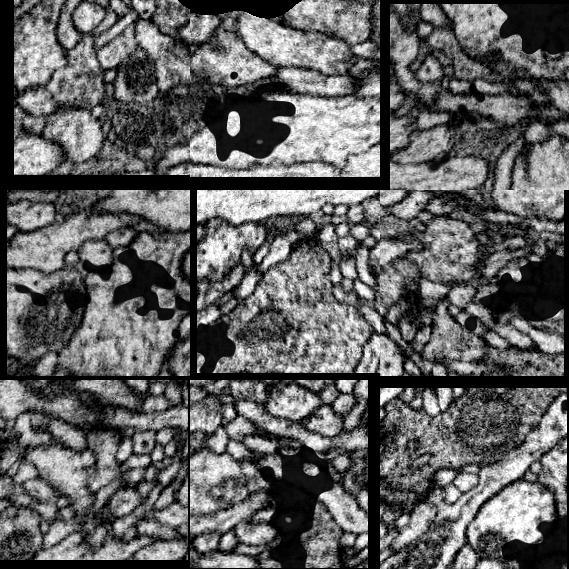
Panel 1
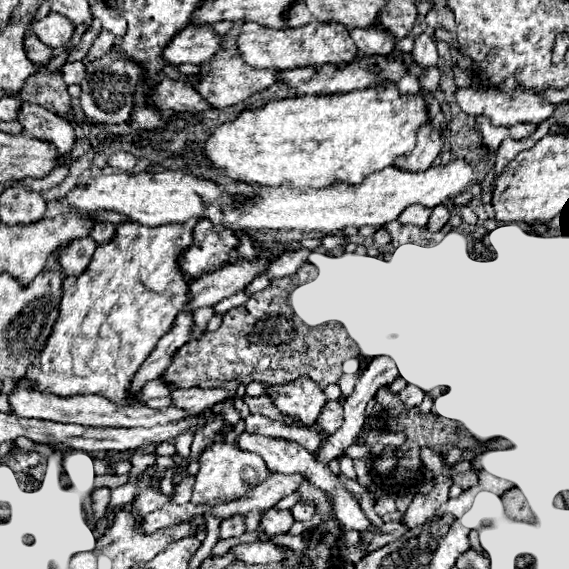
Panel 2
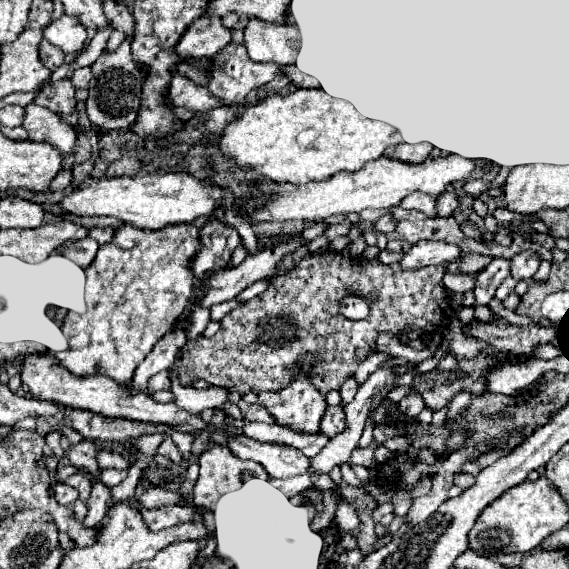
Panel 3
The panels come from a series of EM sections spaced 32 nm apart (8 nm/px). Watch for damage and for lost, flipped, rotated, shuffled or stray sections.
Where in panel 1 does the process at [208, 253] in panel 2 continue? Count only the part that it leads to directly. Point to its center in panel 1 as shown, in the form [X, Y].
[215, 257]

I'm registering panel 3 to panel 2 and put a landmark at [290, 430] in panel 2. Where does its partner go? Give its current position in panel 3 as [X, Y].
[288, 436]

